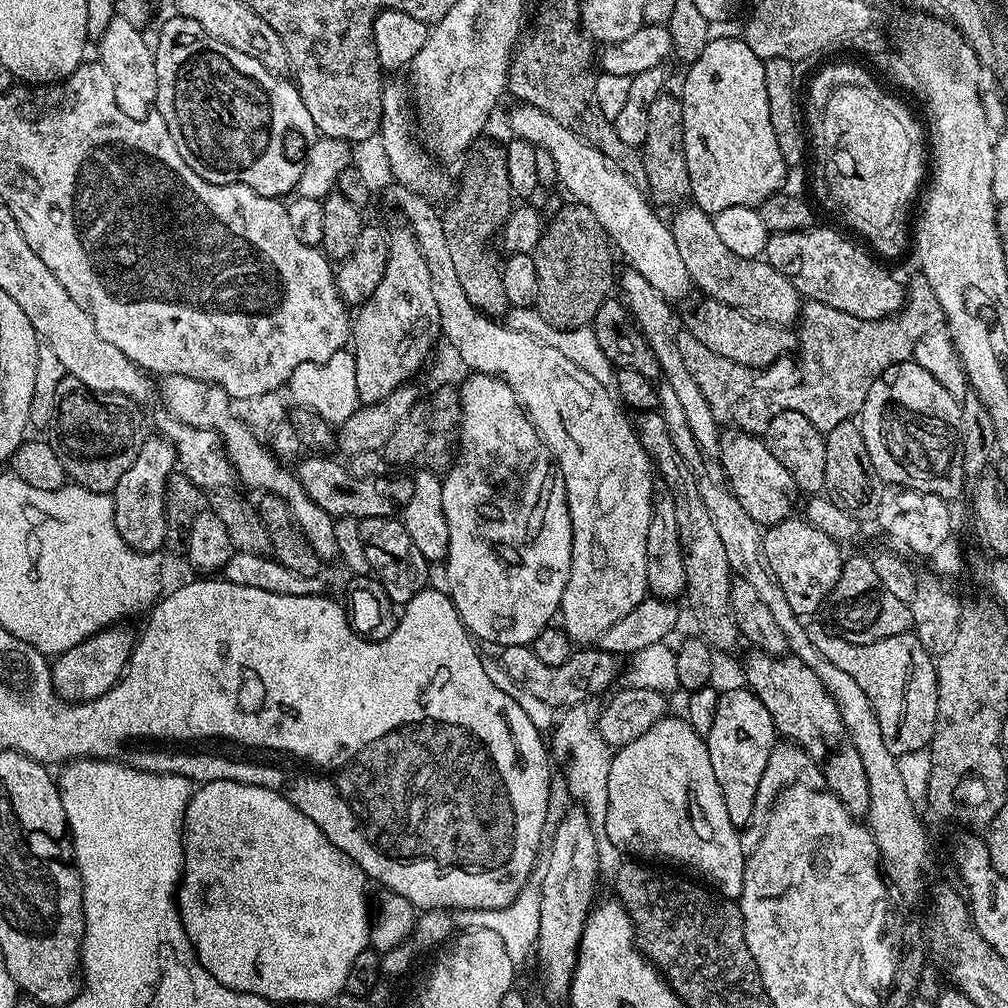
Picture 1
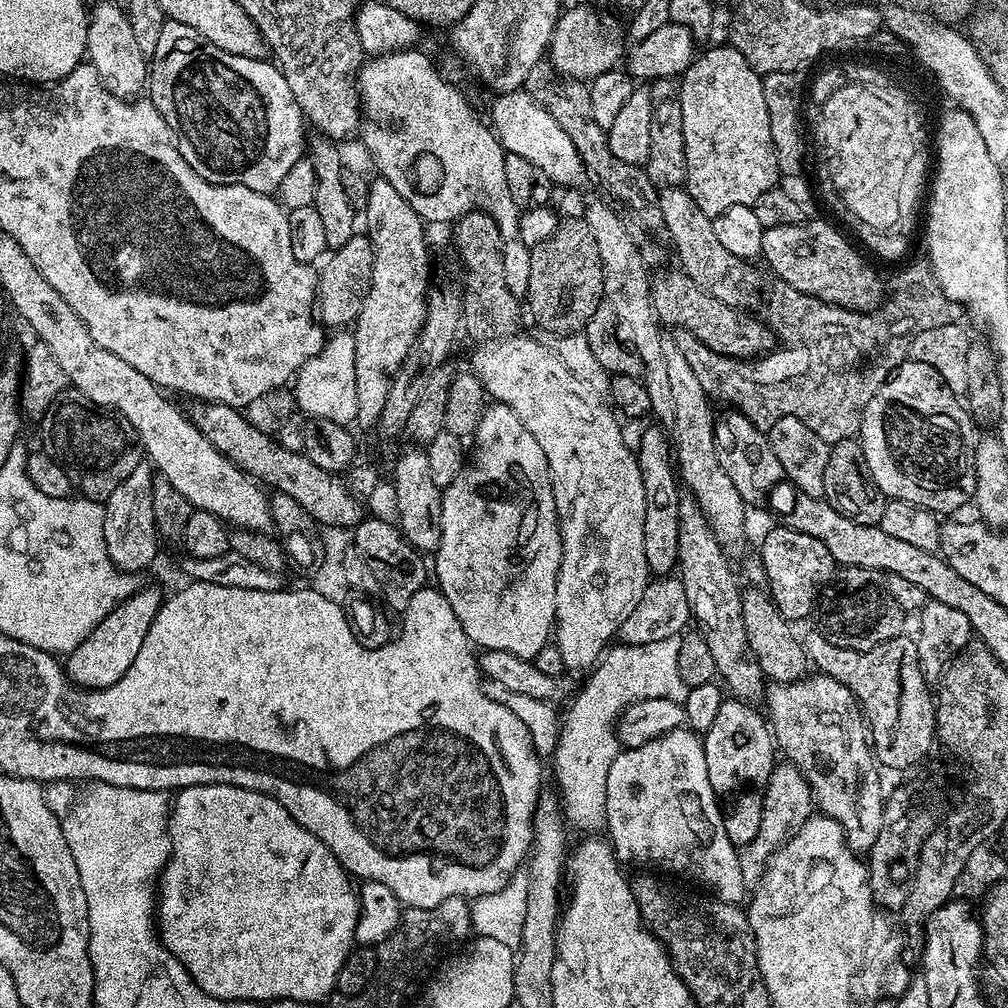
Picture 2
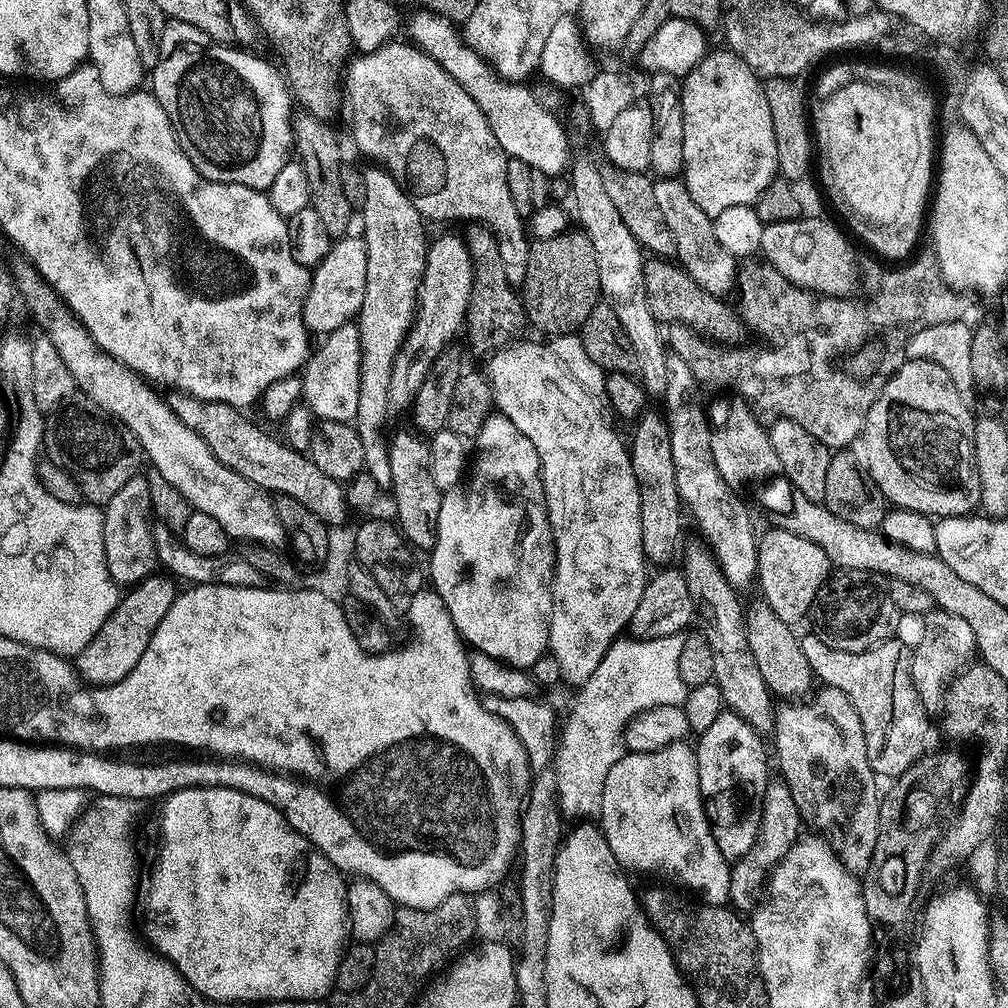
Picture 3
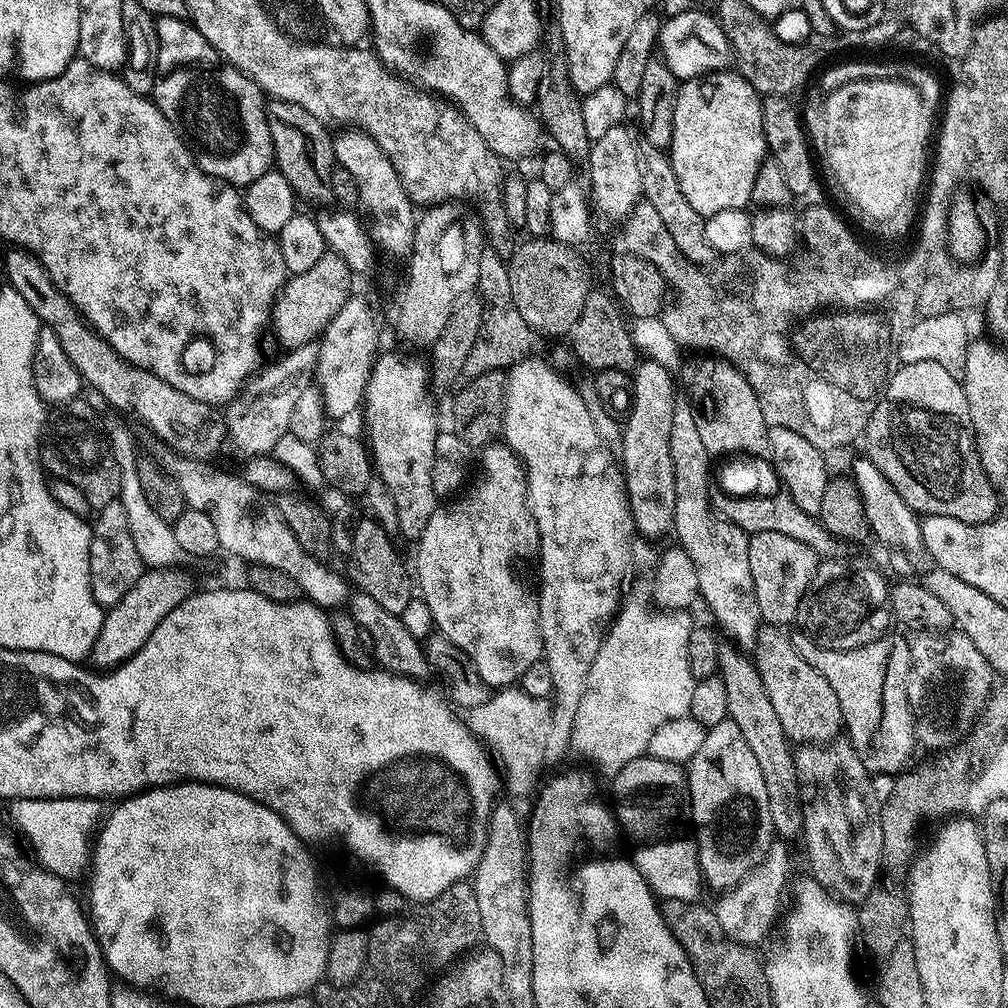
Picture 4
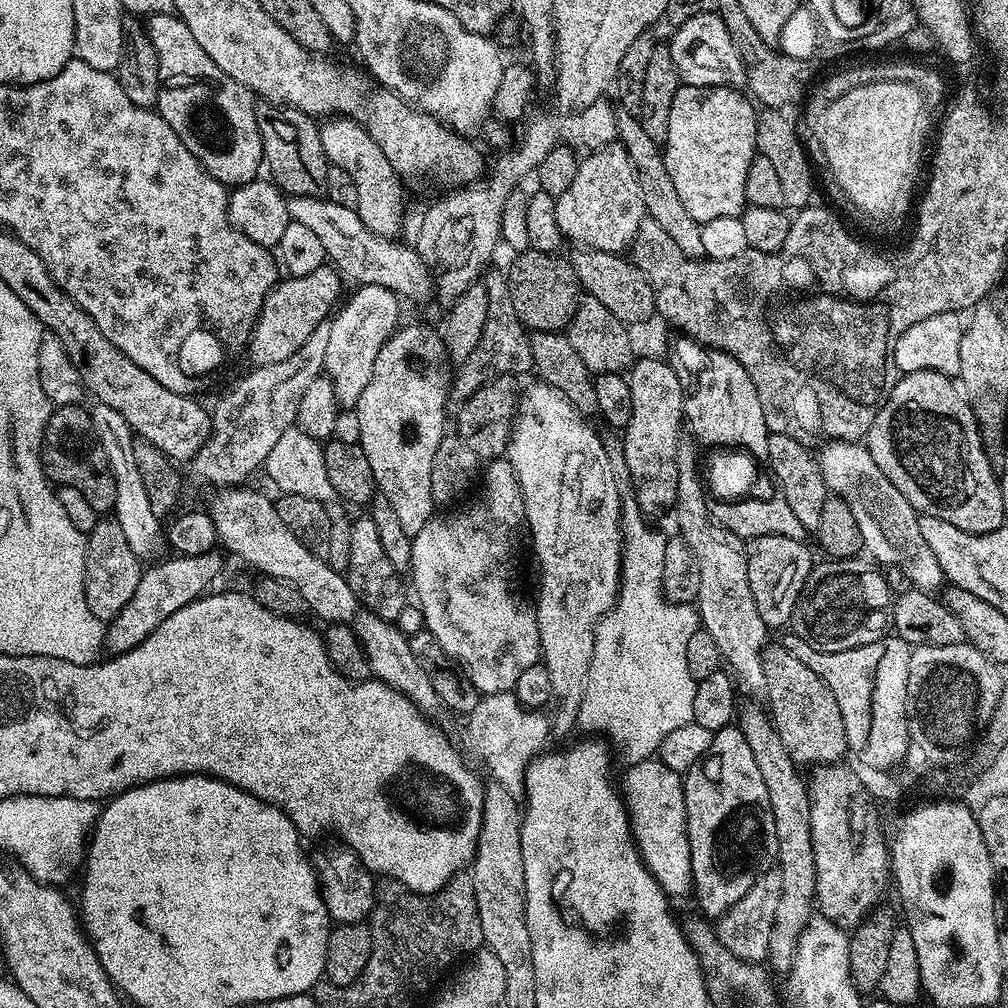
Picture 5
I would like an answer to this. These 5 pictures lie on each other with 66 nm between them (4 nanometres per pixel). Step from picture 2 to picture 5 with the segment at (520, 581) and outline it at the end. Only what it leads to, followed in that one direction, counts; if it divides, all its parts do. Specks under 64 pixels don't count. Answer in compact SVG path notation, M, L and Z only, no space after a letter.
M508 458L493 459L483 469L482 480L483 476L484 493L472 509L448 512L445 516L433 515L426 526L411 537L410 575L420 599L418 607L424 613L424 628L428 635L451 661L457 660L464 667L463 675L477 693L492 696L513 691L518 677L529 666L538 663L541 654L536 609L520 597L516 589L516 572L512 569L512 555L520 544L520 531L523 533L526 528L520 483Z

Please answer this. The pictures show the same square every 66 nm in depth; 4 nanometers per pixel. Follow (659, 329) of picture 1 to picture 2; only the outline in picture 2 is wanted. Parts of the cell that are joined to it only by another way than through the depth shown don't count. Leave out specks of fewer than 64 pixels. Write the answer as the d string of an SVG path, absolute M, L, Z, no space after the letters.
M675 339L662 342L662 354L666 358L666 374L670 377L670 391L674 397L674 426L670 429L674 441L674 464L678 469L683 487L698 502L720 543L724 546L740 544L744 540L744 499L734 490L730 474L722 470L714 446L716 420L712 416L713 401L708 399L706 390L698 383L694 370L690 370L682 350L678 350Z

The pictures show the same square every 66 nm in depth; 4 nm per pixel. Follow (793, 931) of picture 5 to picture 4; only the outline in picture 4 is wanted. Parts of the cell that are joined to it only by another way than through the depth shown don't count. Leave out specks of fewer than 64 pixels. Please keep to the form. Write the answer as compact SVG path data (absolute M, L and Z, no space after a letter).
M732 642L721 643L718 650L718 675L722 682L726 682L728 719L736 723L738 730L742 730L742 738L746 738L746 743L750 745L754 759L762 770L766 794L770 798L773 833L777 837L799 837L804 830L804 805L799 801L800 783L796 773L794 748L788 735L782 730L782 722L778 722L778 714L770 703L770 694L766 694L766 686L762 686L762 678L753 657L744 652L747 651L741 650Z

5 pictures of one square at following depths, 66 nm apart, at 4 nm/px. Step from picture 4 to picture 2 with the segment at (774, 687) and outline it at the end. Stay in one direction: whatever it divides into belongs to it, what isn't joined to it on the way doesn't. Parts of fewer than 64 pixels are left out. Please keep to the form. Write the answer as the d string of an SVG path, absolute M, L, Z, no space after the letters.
M748 586L741 591L740 601L742 602L742 626L746 626L746 638L750 642L750 650L754 650L754 658L758 666L764 671L769 681L777 684L797 683L809 671L810 661L804 655L804 645L799 635L792 633L793 625L788 619L777 610L771 595L763 587Z

